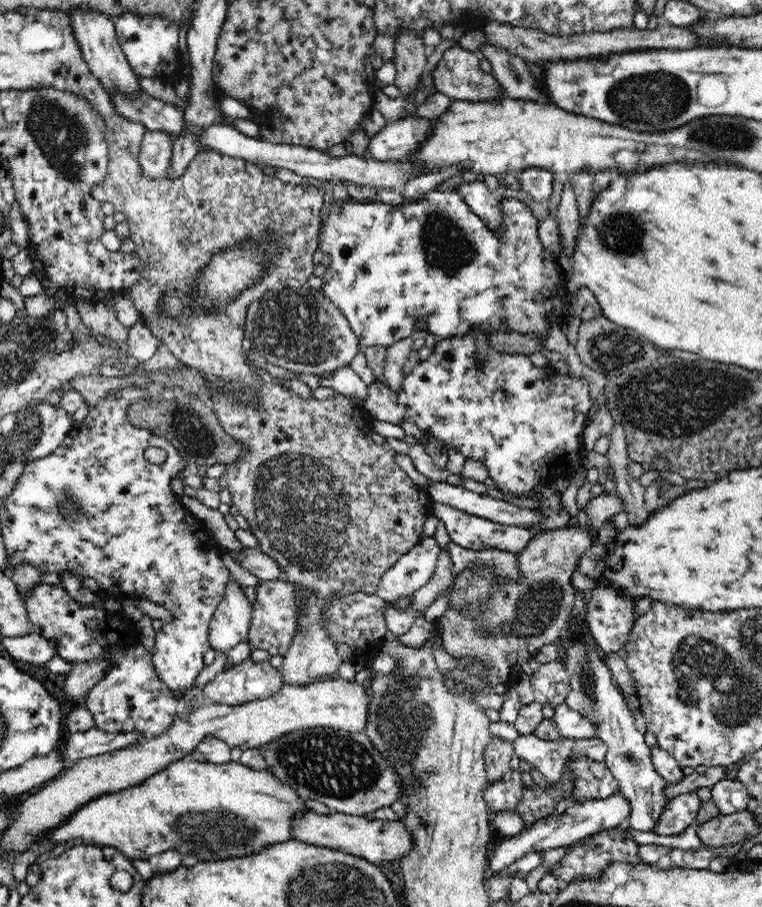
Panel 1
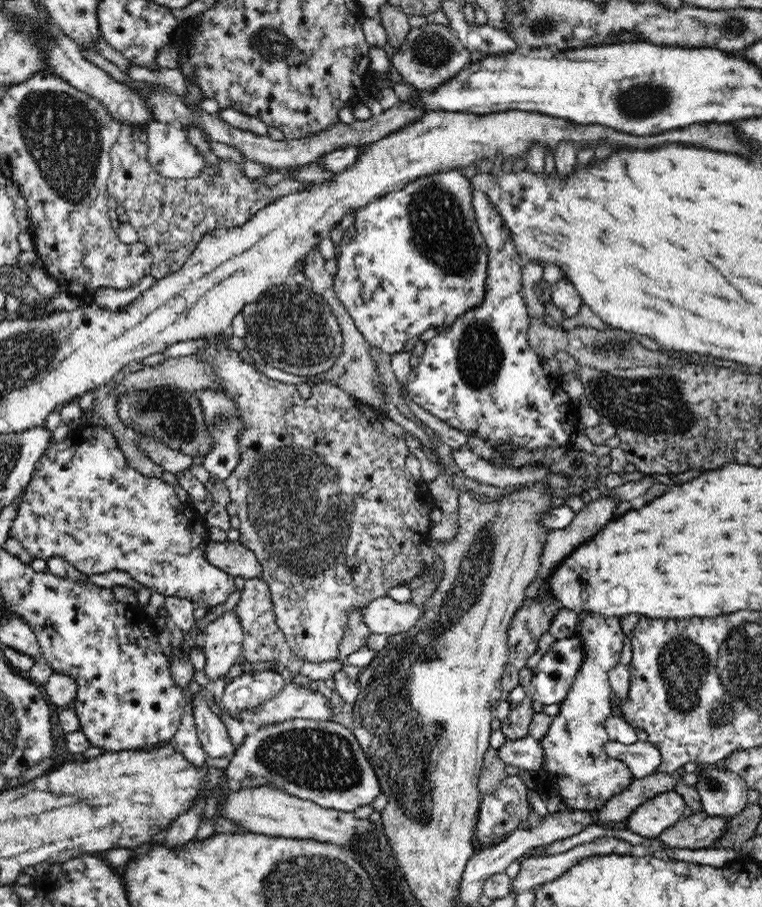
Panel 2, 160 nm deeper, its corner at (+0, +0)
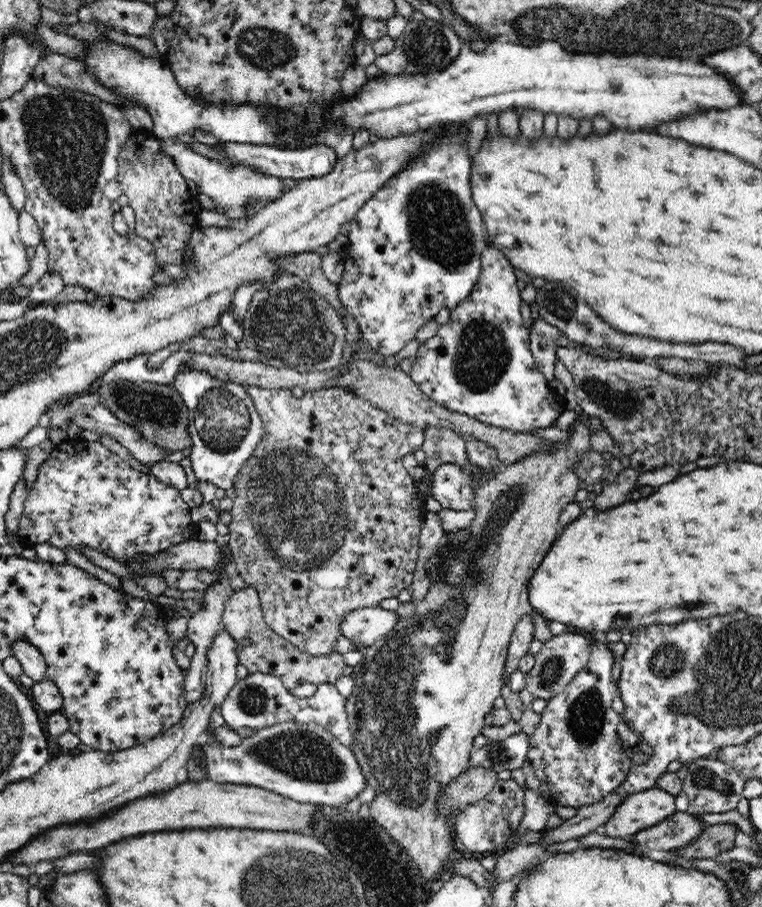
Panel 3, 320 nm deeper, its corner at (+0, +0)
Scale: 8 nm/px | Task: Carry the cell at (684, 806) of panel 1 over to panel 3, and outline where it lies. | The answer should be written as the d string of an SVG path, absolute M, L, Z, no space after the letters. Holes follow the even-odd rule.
M658 787L626 795L600 832L610 838L628 838L656 826L677 811L674 799L675 795Z

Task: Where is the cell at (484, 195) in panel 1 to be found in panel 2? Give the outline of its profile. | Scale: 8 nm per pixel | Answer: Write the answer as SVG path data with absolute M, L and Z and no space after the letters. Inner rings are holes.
M476 188L472 190L472 206L474 207L474 214L477 218L480 233L488 249L487 277L485 280L483 302L480 306L471 308L470 311L464 313L454 324L447 326L446 330L438 332L433 338L425 341L425 350L421 355L422 360L420 360L420 363L410 372L407 382L407 394L408 398L412 399L412 401L422 407L422 409L430 412L430 414L446 422L446 424L451 427L464 432L470 451L476 453L480 458L484 459L485 462L496 467L510 468L510 454L518 447L526 447L528 451L534 449L536 449L536 451L543 451L546 447L569 446L570 435L578 430L578 412L582 404L577 400L573 400L562 388L554 388L554 386L550 384L550 376L546 376L541 368L542 358L534 353L530 345L528 345L527 334L531 321L528 316L528 310L526 309L526 303L524 303L524 299L522 299L521 289L521 270L525 261L519 253L516 252L514 241L512 241L512 233L510 233L507 226L504 225L501 213L498 211L498 208L495 207L495 204L492 204L491 200L488 200L487 193L480 192L479 189Z

